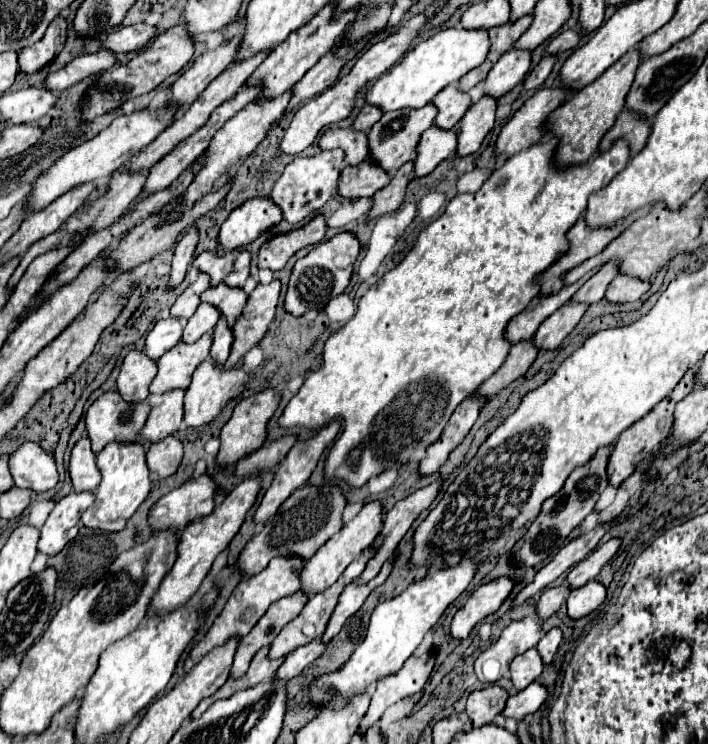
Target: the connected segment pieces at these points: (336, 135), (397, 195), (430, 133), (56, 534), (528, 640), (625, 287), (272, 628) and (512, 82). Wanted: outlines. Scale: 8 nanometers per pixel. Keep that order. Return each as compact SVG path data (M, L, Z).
M330 128L320 138L320 148L342 148L346 152L346 164L360 164L368 158L368 138L364 132L354 132L354 128Z
M408 162L404 166L400 166L400 170L394 174L392 182L388 186L384 186L382 190L376 192L376 196L372 196L374 206L370 210L370 218L378 218L390 212L396 212L406 196L406 188L408 182L412 180L412 172L414 172L414 162Z
M428 128L418 144L418 156L416 156L416 176L430 174L444 158L448 158L452 152L456 152L458 136L454 130L444 128Z
M70 492L58 500L40 530L38 550L44 554L58 554L70 540L76 538L82 512L92 504L94 492Z
M536 614L506 626L498 642L488 646L476 658L474 670L478 680L486 684L498 682L508 672L510 662L528 648L534 648L540 638L542 638L542 622Z
M616 276L606 290L606 300L612 304L636 302L648 288L650 288L648 282L642 282L630 276Z
M296 592L288 598L278 600L276 604L272 604L268 608L268 612L262 616L260 622L256 622L256 626L240 640L238 650L234 654L234 664L230 670L230 678L242 678L248 670L250 660L254 658L254 654L264 648L270 646L272 640L278 636L278 632L290 622L294 620L294 616L304 608L304 604L308 602L308 596L304 596L304 592Z
M508 50L484 80L484 94L500 98L520 84L532 66L532 50Z

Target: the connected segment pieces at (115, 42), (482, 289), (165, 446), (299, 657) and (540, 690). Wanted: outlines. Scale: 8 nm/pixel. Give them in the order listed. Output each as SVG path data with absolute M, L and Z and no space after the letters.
M132 24L132 26L124 26L114 30L112 34L108 34L108 38L104 40L104 48L120 54L120 52L134 52L134 50L142 50L148 46L148 42L154 40L154 36L158 34L156 26L150 24Z
M546 138L540 144L534 144L532 148L512 156L510 160L506 160L500 168L496 168L490 178L482 184L482 188L474 194L458 194L456 198L450 200L450 204L446 206L444 214L440 218L436 218L430 226L426 226L414 248L406 254L406 258L390 272L386 272L358 302L358 310L354 314L354 318L342 326L340 330L332 332L330 338L324 342L324 350L322 350L322 360L320 366L316 370L312 370L302 388L290 398L290 402L286 404L282 416L278 418L278 426L280 428L324 428L330 422L340 422L342 424L342 432L338 434L336 442L332 444L326 462L324 462L324 478L326 480L336 480L336 472L338 472L338 480L346 482L350 488L362 488L370 478L378 476L380 472L384 472L390 464L398 466L400 462L406 464L412 456L412 452L416 448L428 448L430 444L434 444L446 422L450 420L454 408L466 400L480 384L484 384L504 362L504 358L508 356L510 350L510 342L504 340L504 330L506 324L510 322L512 316L520 314L532 300L532 296L538 292L534 278L536 274L544 272L552 260L556 260L566 248L568 248L568 240L566 240L566 232L578 222L578 218L584 214L588 198L592 192L598 192L602 188L606 188L610 184L610 180L628 164L630 160L630 152L628 152L628 144L624 140L618 140L608 152L604 154L596 154L594 158L590 158L590 162L584 162L576 168L568 168L568 170L556 170L552 168L552 154L556 148L556 140L554 138Z
M166 436L148 448L148 468L158 474L158 478L166 478L176 472L182 460L182 442L176 436Z
M314 640L310 644L304 644L300 648L296 648L294 652L290 652L286 656L286 660L282 662L282 666L276 670L276 674L272 676L272 680L280 680L280 682L288 682L294 676L298 676L310 662L314 662L322 652L324 652L324 644L320 640Z
M532 682L530 686L526 686L524 690L520 690L518 694L510 696L504 708L506 716L512 716L516 720L524 720L528 714L534 714L540 710L540 706L546 704L550 692L548 686L542 682Z

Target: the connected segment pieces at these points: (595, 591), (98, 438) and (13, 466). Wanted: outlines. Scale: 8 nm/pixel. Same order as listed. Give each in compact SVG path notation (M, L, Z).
M598 580L586 582L580 588L574 588L568 596L568 616L570 618L582 618L590 612L594 612L606 598L606 588Z
M104 392L86 412L92 450L100 452L110 442L136 442L140 428L144 428L148 420L148 412L148 400L140 404L128 404L120 392Z
M24 442L10 456L10 472L16 486L30 488L34 492L44 492L58 484L58 468L54 456L46 452L38 442Z

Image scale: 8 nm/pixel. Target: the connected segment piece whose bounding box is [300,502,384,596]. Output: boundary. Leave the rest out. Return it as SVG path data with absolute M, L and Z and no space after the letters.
M368 502L364 504L364 508L358 512L358 516L348 522L338 534L334 534L302 568L300 572L300 584L302 584L302 590L308 594L308 596L314 596L314 594L320 594L324 592L328 586L332 586L338 576L346 570L346 566L356 560L356 556L360 556L364 552L366 546L372 544L372 540L378 536L378 532L382 530L382 518L384 518L384 512L382 512L382 504L380 502Z

